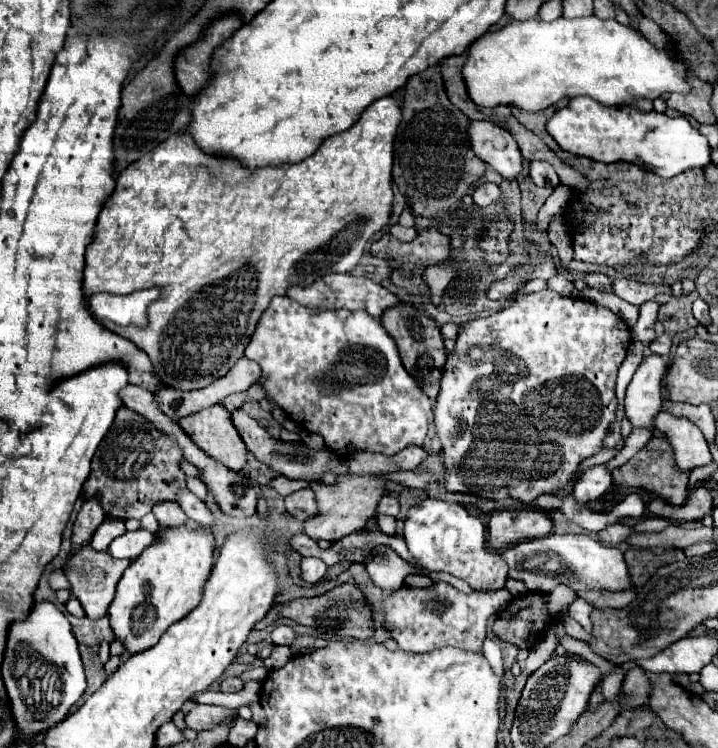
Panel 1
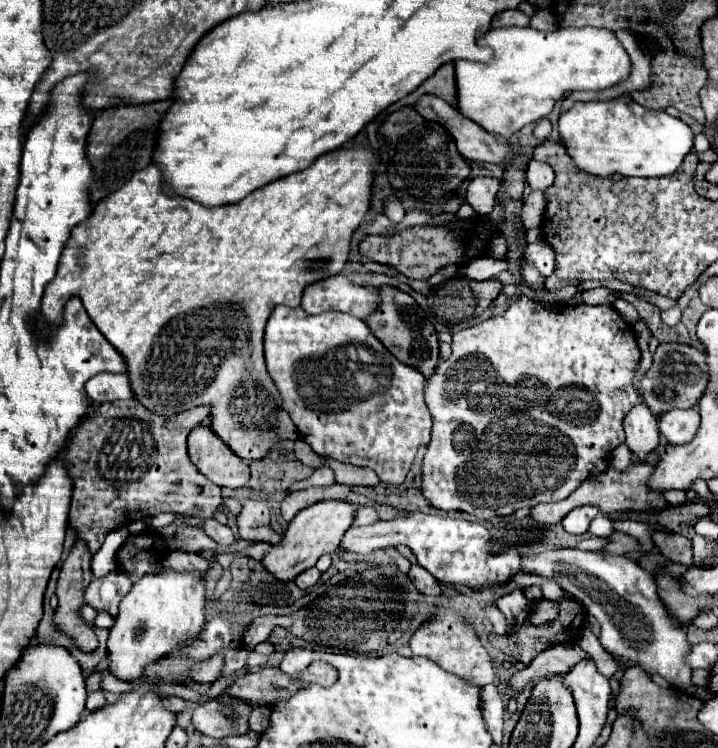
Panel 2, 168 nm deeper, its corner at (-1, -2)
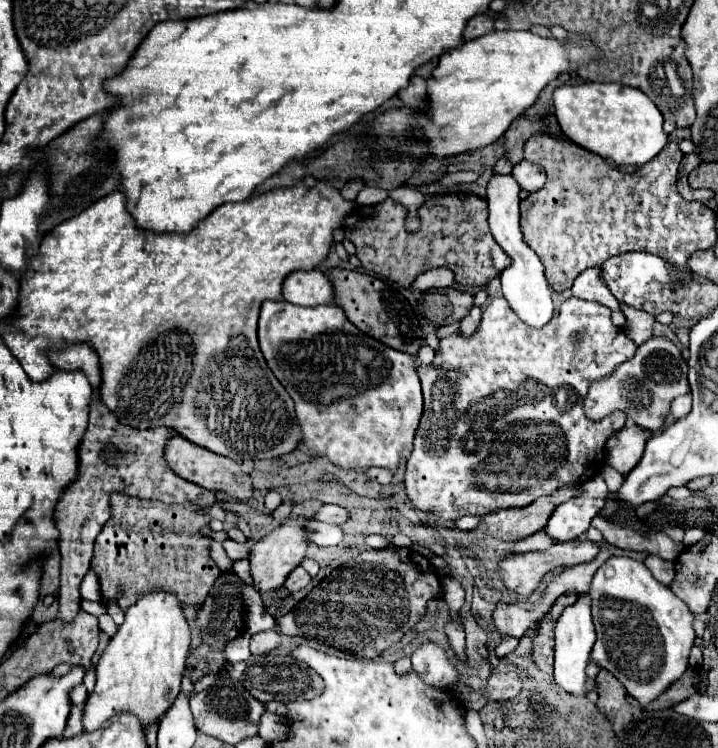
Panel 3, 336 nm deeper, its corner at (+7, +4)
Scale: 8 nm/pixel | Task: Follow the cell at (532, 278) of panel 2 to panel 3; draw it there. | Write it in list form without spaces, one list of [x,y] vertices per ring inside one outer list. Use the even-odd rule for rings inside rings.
[[[493,174],[487,184],[487,202],[489,202],[489,226],[491,234],[497,240],[497,244],[513,258],[513,264],[501,272],[501,286],[503,296],[507,298],[511,310],[533,328],[543,328],[551,316],[553,316],[553,300],[551,300],[551,288],[545,280],[543,264],[539,256],[523,242],[523,234],[519,228],[519,184],[513,176]]]

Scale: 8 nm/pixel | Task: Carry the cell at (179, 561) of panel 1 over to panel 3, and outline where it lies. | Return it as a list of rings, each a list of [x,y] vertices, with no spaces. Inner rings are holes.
[[[155,590],[151,594],[143,594],[135,606],[131,606],[125,612],[125,624],[119,626],[119,632],[111,638],[109,646],[101,654],[97,670],[97,684],[93,692],[89,692],[89,698],[83,708],[83,730],[91,732],[97,730],[105,720],[109,720],[115,714],[131,712],[139,718],[141,726],[151,726],[161,720],[165,710],[169,710],[179,696],[181,680],[185,674],[185,660],[189,656],[189,642],[191,642],[191,630],[187,626],[187,620],[183,616],[183,606],[179,604],[175,594]]]

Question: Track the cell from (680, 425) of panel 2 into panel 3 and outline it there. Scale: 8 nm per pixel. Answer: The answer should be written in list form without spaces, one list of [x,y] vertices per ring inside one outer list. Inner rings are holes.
[[[685,394],[685,396],[679,396],[677,400],[673,400],[669,420],[679,420],[679,418],[687,416],[687,412],[691,412],[691,394]]]

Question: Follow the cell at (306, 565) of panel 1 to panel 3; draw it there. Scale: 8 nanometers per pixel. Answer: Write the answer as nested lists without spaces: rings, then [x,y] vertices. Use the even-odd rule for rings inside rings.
[[[297,566],[297,568],[287,576],[287,580],[285,580],[285,588],[287,588],[289,592],[297,592],[297,590],[305,588],[305,586],[309,584],[309,580],[311,580],[311,576],[305,572],[305,568]]]

